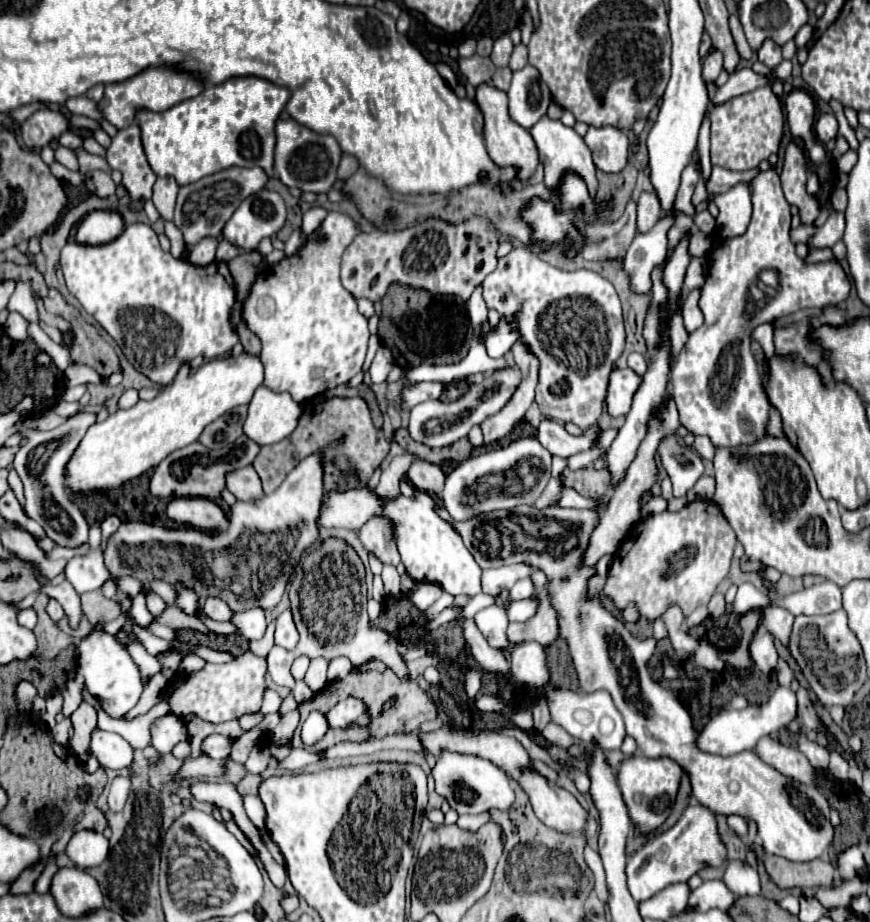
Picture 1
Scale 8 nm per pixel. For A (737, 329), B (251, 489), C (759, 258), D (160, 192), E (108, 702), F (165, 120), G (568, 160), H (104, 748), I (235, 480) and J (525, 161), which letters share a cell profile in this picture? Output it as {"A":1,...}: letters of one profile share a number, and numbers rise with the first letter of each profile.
{"A":1,"B":2,"C":1,"D":3,"E":4,"F":5,"G":6,"H":7,"I":2,"J":8}

